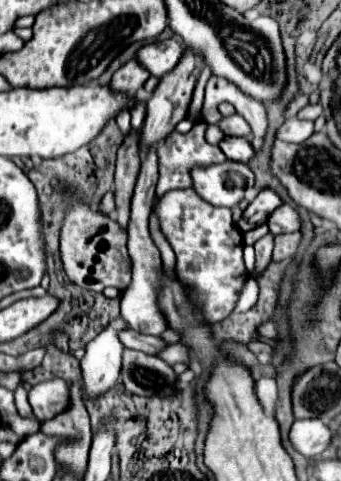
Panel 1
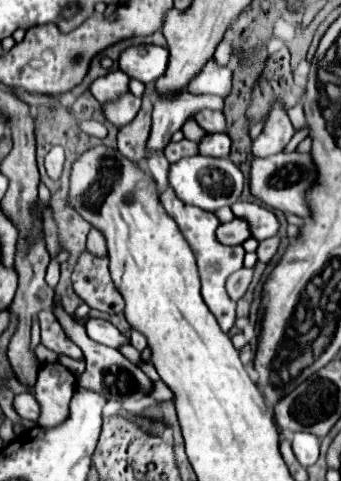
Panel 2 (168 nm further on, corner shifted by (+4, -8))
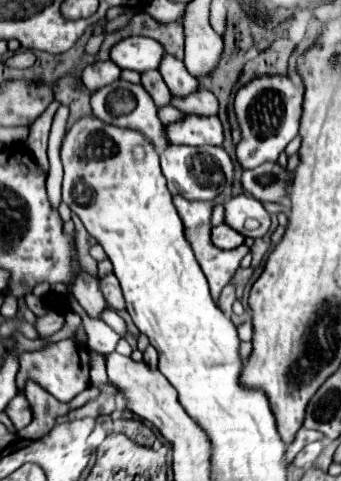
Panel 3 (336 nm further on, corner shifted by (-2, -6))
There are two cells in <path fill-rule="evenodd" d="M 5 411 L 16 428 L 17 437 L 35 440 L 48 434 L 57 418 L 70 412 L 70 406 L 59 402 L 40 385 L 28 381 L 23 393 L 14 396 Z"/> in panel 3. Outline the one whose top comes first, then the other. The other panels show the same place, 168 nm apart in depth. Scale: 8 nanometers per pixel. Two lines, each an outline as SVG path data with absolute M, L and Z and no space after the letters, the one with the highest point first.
M27 382L23 395L29 402L32 420L28 426L18 431L17 437L22 439L35 440L44 437L56 425L57 418L70 412L68 403L59 402L55 396L34 382Z
M18 393L17 396L14 396L7 404L5 411L10 420L12 420L11 422L14 424L14 428L16 428L16 433L28 426L32 420L29 402L27 402L26 396L23 393Z

